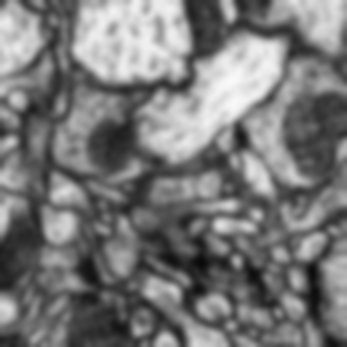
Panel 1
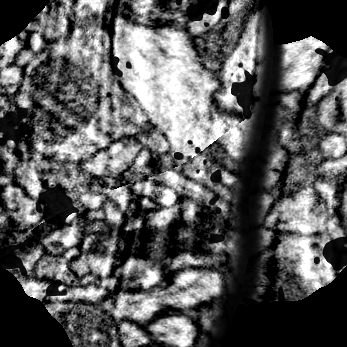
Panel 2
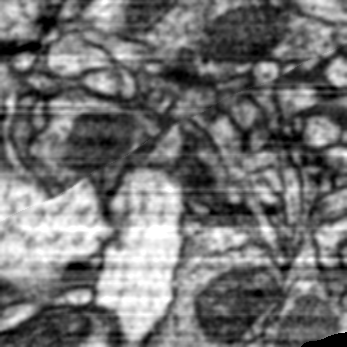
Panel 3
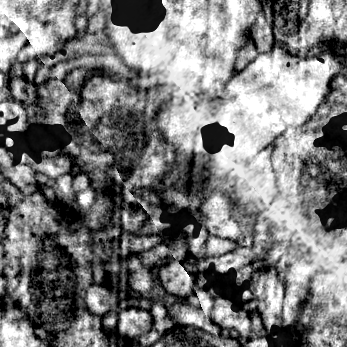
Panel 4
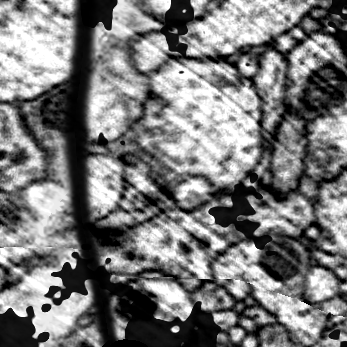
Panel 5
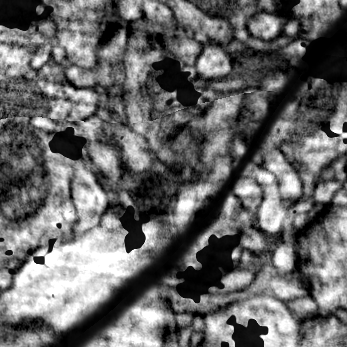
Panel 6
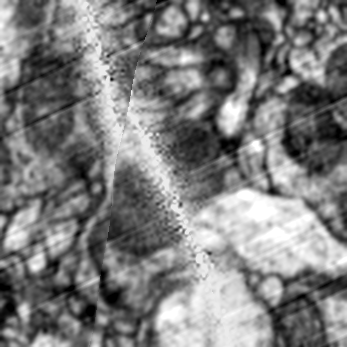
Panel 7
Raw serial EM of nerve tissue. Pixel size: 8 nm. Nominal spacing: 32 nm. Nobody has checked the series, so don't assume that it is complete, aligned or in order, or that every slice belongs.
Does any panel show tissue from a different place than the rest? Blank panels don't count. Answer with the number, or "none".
5

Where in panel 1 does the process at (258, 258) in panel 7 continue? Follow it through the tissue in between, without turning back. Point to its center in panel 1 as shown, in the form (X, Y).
(174, 125)

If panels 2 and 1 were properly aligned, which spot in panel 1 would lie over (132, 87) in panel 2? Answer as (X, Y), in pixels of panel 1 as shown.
(258, 95)

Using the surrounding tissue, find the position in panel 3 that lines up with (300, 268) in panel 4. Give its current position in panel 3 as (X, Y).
(325, 240)

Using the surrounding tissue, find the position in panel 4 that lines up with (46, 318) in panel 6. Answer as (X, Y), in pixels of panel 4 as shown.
(296, 57)

